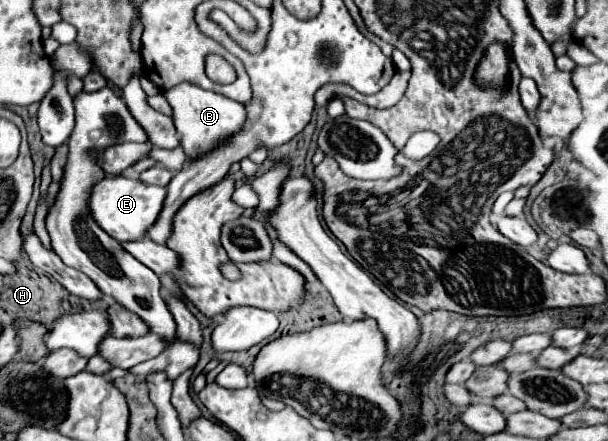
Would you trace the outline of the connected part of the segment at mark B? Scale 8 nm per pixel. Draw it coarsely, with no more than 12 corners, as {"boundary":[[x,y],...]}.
{"boundary":[[191,83],[165,93],[189,159],[239,131],[245,107]]}

